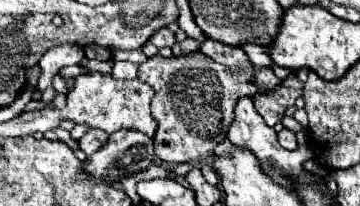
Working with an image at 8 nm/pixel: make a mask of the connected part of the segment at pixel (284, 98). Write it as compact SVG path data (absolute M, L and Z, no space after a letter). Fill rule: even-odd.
M292 72L272 92L258 92L252 96L254 108L258 108L258 114L264 118L268 126L274 126L278 120L282 120L284 110L288 106L294 106L294 102L302 96L302 82Z

